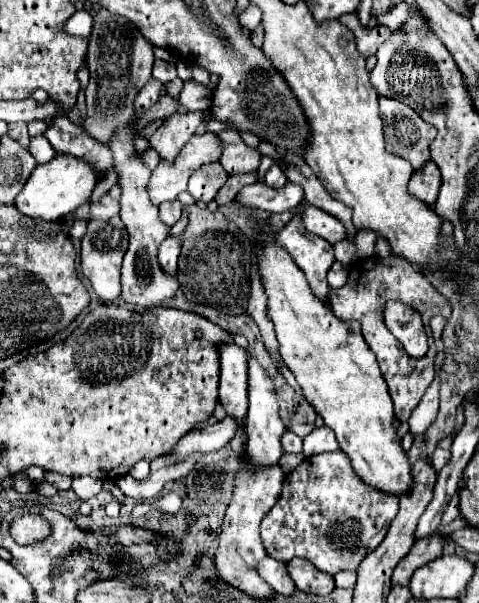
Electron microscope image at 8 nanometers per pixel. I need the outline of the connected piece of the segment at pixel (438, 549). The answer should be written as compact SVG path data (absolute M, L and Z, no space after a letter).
M432 533L428 537L422 537L418 539L410 553L396 565L394 569L394 575L392 575L392 583L400 583L400 585L408 585L412 573L426 565L428 561L436 559L442 555L442 547L444 547L444 537L440 533Z

